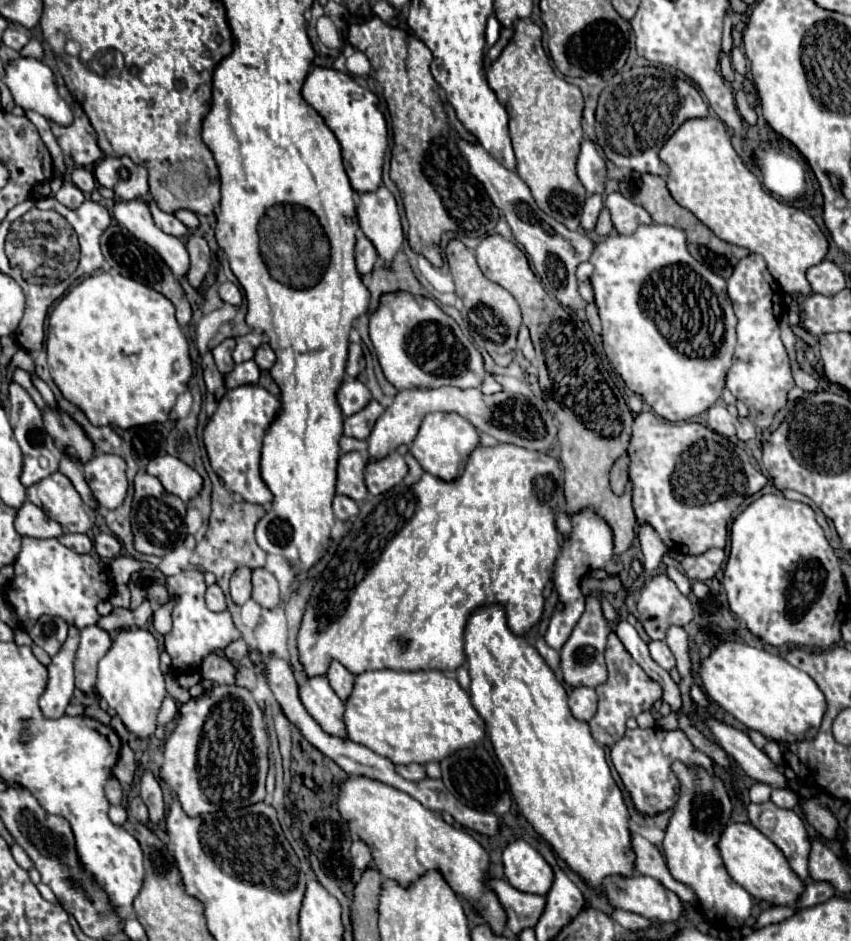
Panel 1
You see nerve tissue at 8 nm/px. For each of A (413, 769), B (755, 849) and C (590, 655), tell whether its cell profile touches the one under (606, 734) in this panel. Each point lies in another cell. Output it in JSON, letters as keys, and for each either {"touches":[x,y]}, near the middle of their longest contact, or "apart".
{"A":"apart","B":"apart","C":{"touches":[605,663]}}

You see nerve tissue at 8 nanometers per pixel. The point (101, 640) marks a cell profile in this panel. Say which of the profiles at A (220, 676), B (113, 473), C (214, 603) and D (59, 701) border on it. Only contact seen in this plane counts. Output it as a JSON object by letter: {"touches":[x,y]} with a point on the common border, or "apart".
{"A":"apart","B":"apart","C":"apart","D":{"touches":[73,659]}}

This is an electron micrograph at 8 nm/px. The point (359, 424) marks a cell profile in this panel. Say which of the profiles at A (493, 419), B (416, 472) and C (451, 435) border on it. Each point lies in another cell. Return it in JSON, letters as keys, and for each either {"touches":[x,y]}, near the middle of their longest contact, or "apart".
{"A":{"touches":[375,423]},"B":"apart","C":"apart"}

